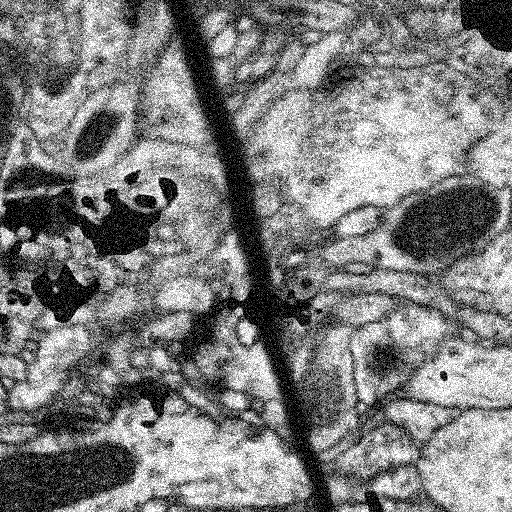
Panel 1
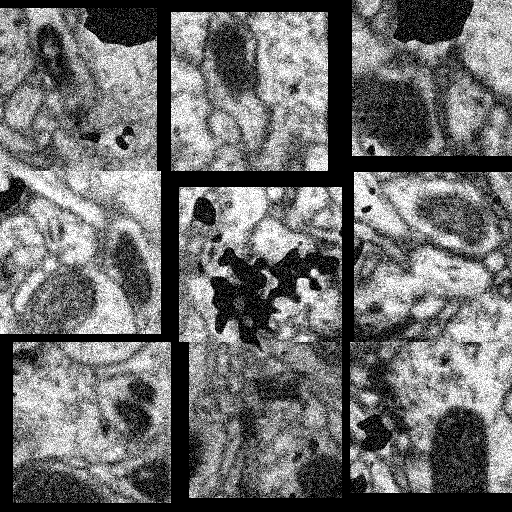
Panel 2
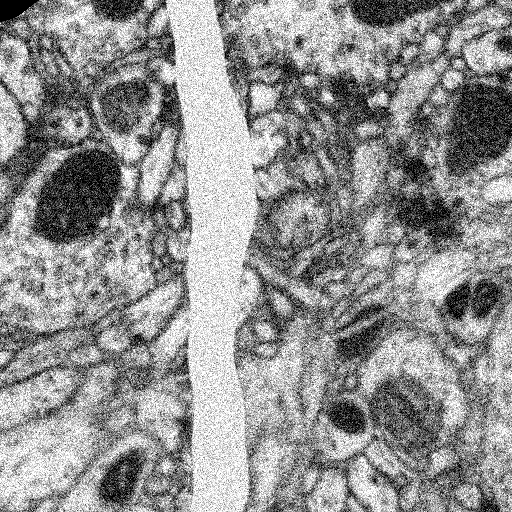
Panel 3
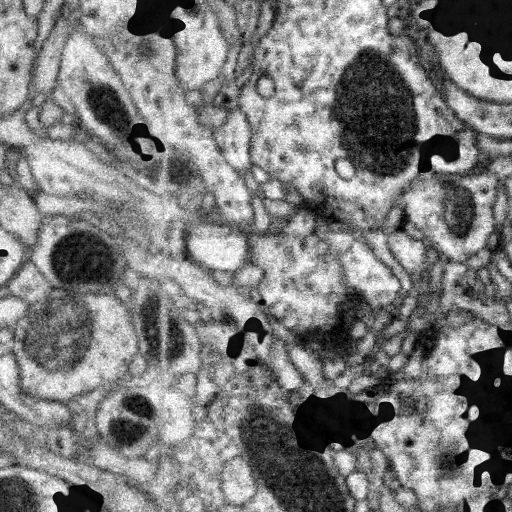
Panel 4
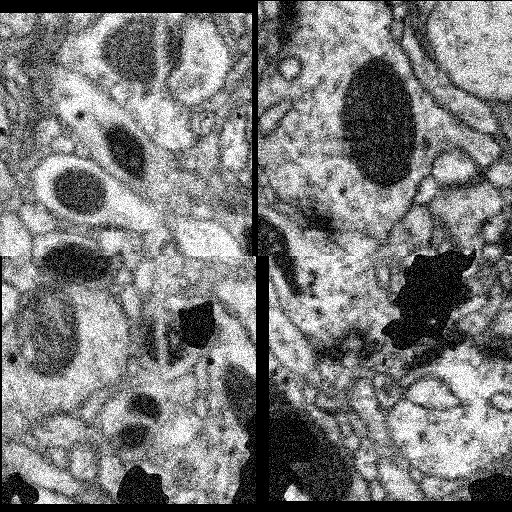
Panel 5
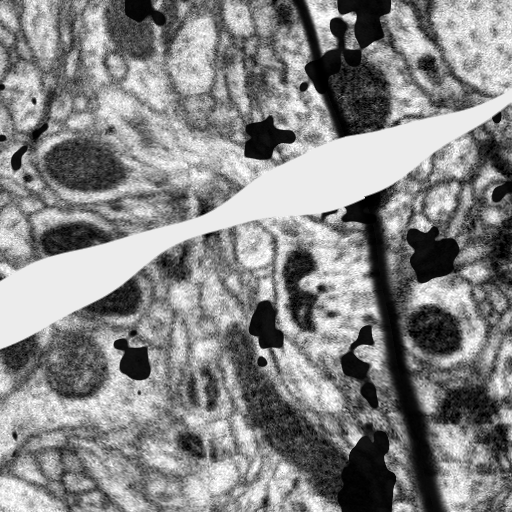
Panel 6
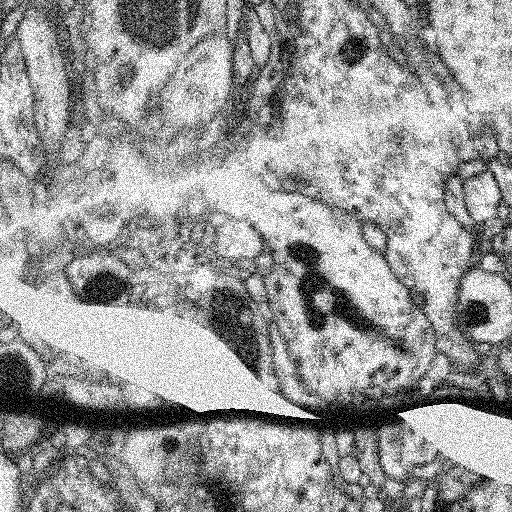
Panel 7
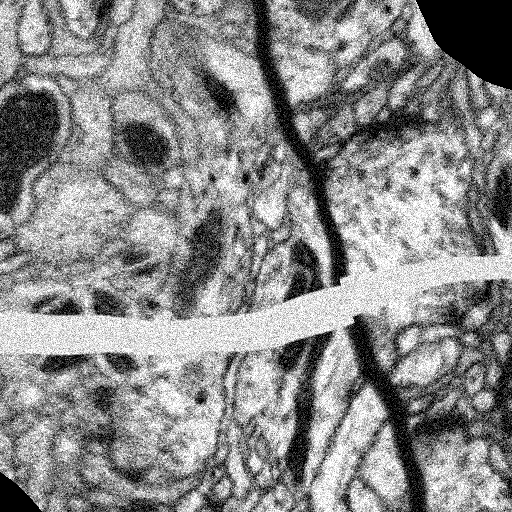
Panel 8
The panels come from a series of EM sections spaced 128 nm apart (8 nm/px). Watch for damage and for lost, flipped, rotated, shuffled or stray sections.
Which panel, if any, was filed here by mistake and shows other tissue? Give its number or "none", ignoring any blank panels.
none

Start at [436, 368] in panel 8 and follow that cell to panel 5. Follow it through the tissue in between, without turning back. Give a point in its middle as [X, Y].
[455, 168]

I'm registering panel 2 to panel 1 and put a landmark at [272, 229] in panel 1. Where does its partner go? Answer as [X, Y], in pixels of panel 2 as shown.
[237, 210]

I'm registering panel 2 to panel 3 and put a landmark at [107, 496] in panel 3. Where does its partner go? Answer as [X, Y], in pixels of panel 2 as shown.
[59, 66]

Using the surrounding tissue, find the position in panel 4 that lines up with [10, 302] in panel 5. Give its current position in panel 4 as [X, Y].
[25, 317]

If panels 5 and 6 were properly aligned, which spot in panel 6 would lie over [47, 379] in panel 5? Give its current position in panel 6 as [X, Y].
[65, 395]

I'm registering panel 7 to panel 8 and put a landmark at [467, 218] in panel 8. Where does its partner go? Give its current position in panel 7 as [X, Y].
[404, 86]

